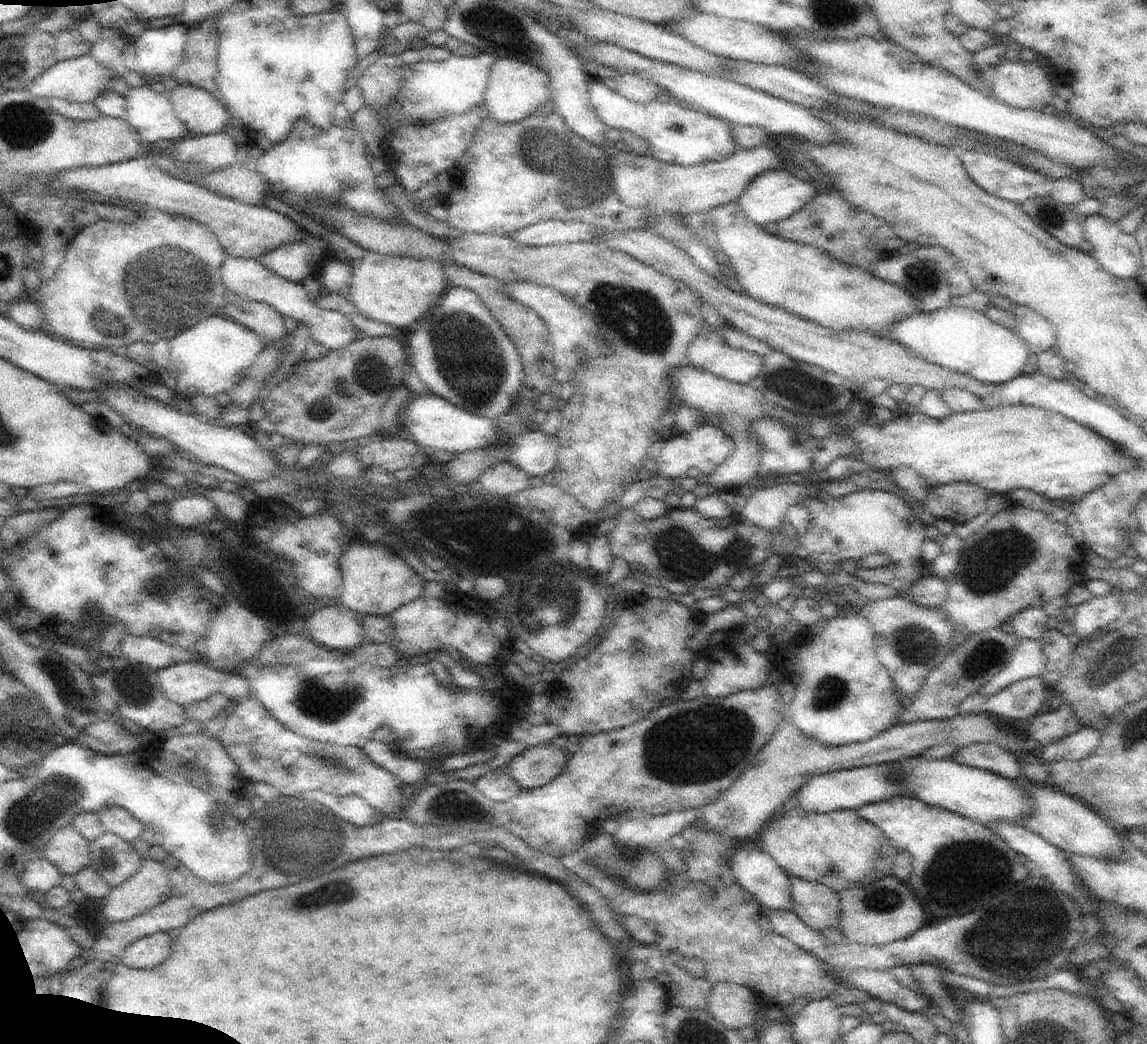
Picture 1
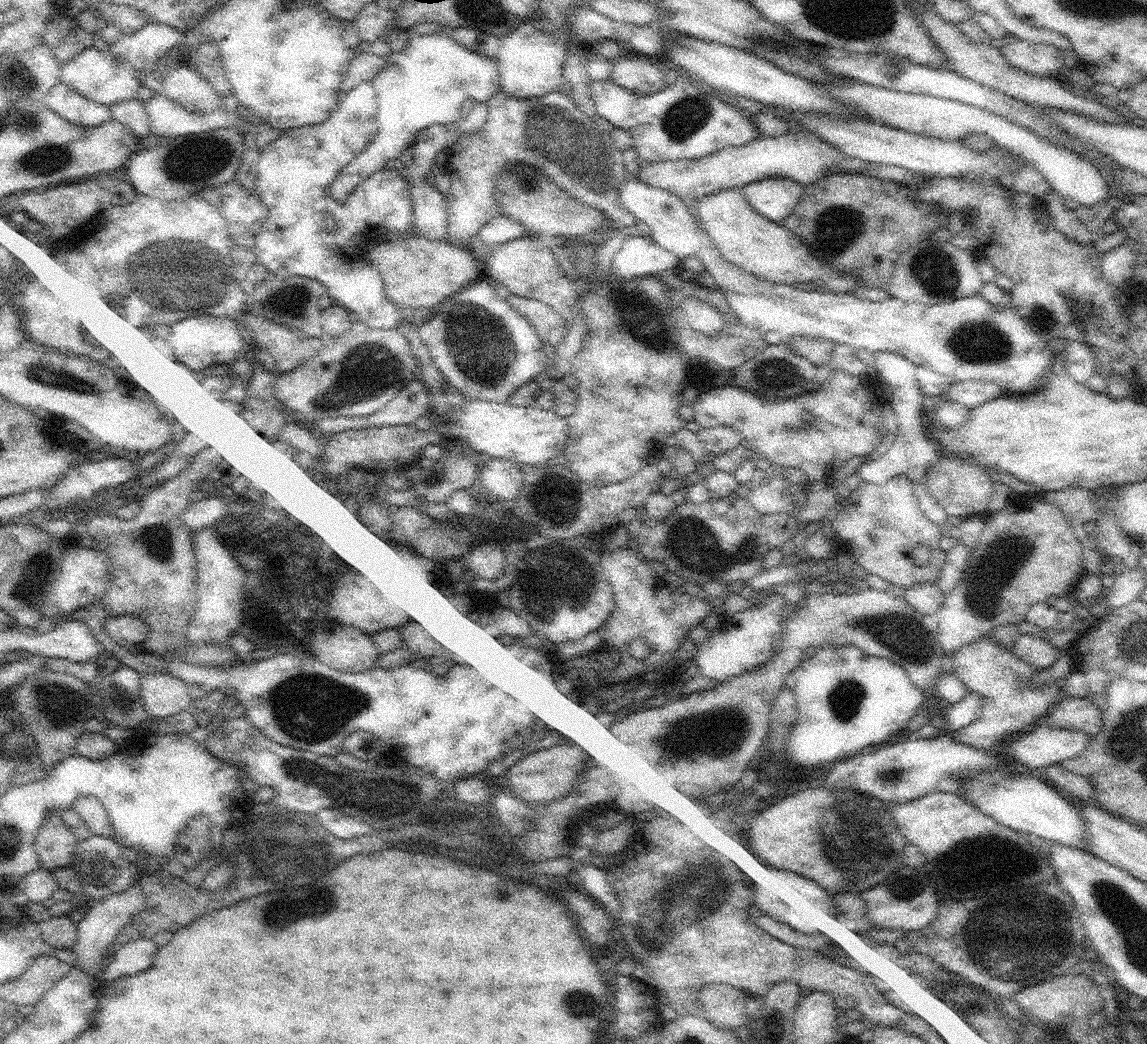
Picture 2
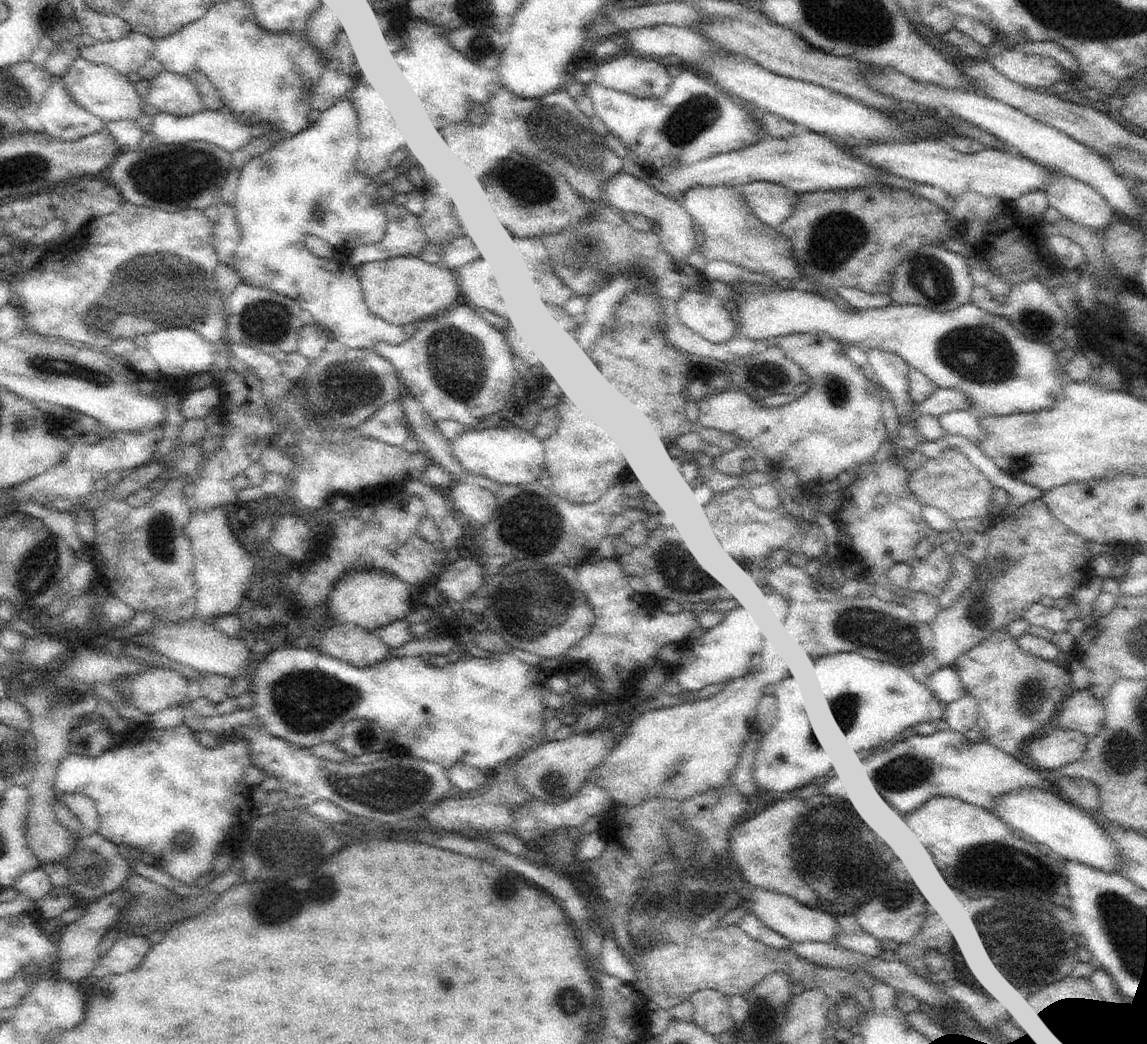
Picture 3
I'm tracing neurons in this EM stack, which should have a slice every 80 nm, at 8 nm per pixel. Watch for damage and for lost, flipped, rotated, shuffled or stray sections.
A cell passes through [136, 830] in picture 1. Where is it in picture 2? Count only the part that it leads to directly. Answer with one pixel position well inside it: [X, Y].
[92, 811]

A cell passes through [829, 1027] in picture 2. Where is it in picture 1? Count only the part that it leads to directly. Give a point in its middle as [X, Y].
[817, 1028]

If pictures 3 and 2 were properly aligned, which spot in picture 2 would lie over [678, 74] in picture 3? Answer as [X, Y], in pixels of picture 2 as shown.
[678, 72]

